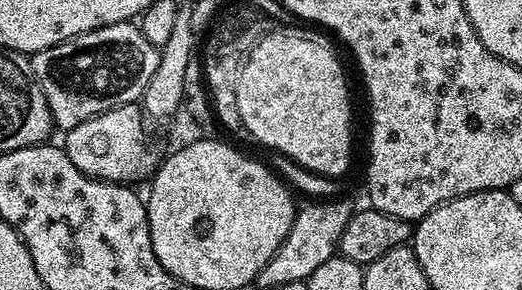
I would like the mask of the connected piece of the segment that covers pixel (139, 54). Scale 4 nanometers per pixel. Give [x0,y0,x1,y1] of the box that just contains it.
[30,20,160,132]

